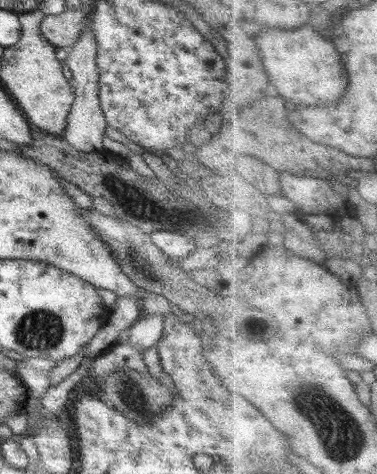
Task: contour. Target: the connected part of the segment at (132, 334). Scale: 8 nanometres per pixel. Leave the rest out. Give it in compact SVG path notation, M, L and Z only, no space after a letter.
M165 313L154 316L146 315L138 319L130 328L128 346L144 353L152 346L157 346L161 338Z

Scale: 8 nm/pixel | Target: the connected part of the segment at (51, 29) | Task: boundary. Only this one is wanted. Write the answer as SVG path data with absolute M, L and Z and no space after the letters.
M67 8L58 16L45 15L40 23L43 37L55 47L71 47L85 27L87 13L84 10Z

